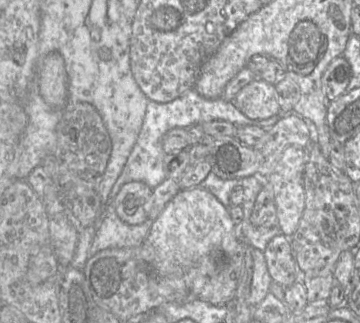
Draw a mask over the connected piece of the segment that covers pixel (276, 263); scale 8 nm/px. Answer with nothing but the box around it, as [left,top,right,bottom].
[263,234,300,288]

